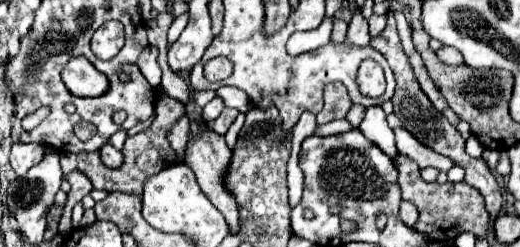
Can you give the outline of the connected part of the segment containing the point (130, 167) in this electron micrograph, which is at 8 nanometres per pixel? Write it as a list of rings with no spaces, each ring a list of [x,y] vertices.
[[[162,93],[156,103],[156,115],[154,115],[152,125],[146,131],[126,139],[124,149],[122,149],[124,165],[120,169],[108,169],[100,159],[100,151],[94,151],[94,153],[78,155],[78,171],[82,171],[92,181],[94,189],[98,189],[98,191],[122,191],[122,193],[130,193],[130,195],[142,195],[144,181],[148,177],[152,177],[154,173],[162,171],[164,167],[168,167],[172,163],[178,163],[178,155],[174,153],[174,149],[170,147],[170,141],[168,141],[168,131],[184,115],[186,115],[186,105],[180,103],[178,99]]]

